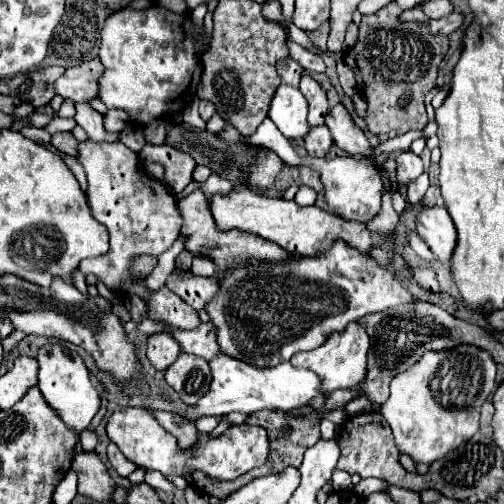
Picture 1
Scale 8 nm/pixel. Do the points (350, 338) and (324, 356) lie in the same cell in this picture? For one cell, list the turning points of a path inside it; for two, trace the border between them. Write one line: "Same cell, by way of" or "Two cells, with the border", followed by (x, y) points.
Same cell, by way of (328, 359)

